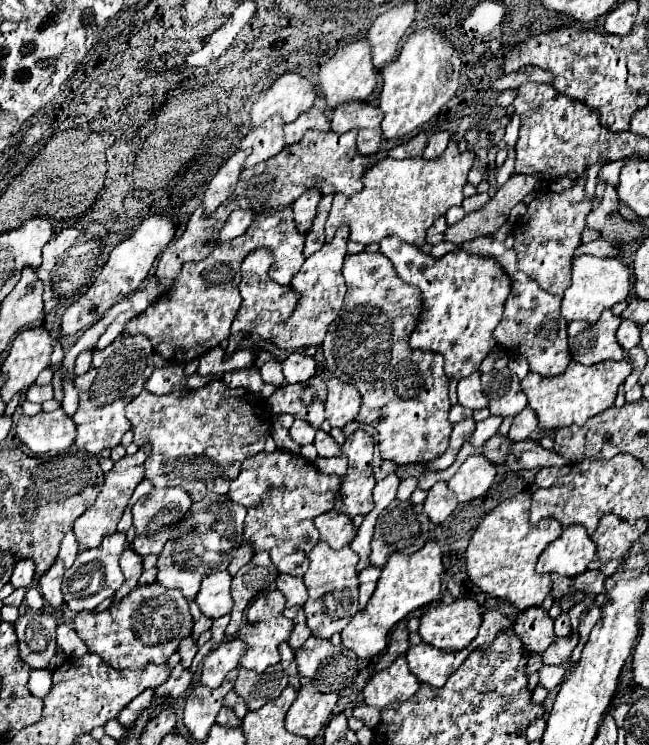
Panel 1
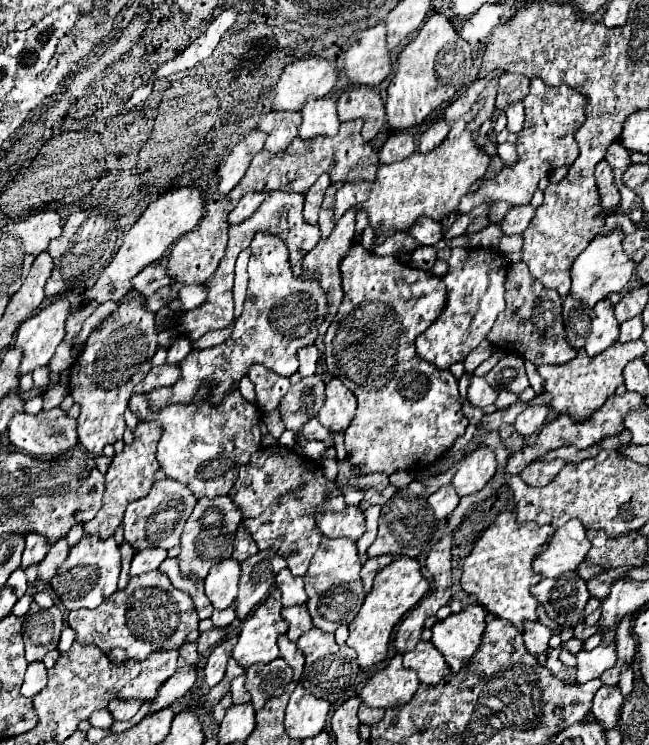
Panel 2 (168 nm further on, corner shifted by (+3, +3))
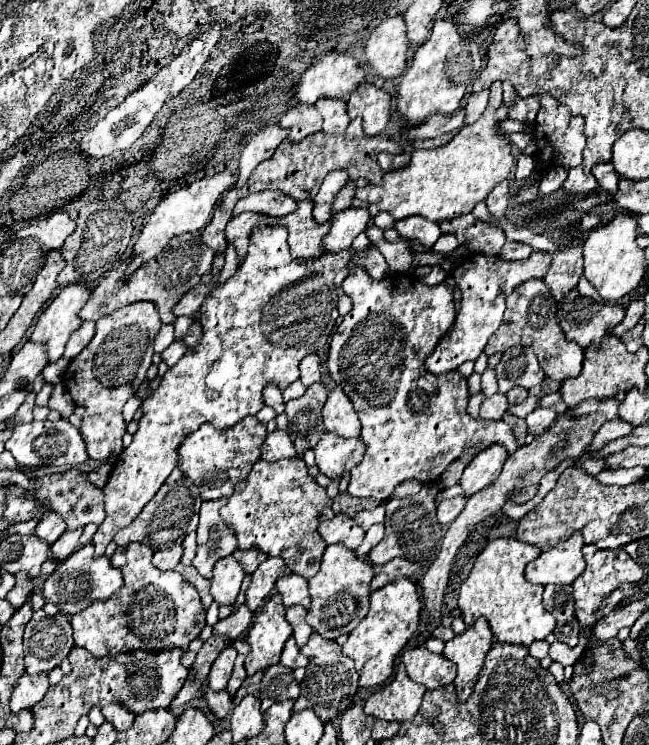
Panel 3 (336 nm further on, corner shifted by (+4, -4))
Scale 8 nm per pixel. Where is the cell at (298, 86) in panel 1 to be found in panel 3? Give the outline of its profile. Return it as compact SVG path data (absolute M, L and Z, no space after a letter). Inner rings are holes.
M329 53L317 65L309 67L297 89L299 103L315 103L319 97L351 95L365 79L365 69L359 59L349 53Z

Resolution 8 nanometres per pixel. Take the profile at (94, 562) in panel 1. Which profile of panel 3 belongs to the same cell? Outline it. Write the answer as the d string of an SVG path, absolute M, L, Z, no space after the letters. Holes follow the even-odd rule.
M92 544L81 547L79 551L75 551L71 557L67 557L65 561L59 563L59 567L55 569L55 573L51 573L43 585L43 595L47 601L55 603L61 613L65 615L75 615L83 609L87 609L93 601L101 599L109 599L115 591L121 589L123 585L123 577L119 569L113 569L107 557L99 557L93 559L94 546Z

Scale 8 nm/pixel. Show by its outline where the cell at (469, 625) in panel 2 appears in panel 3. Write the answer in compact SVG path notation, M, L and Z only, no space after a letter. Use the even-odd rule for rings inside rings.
M483 617L477 619L475 625L471 625L463 635L455 635L451 641L445 643L443 655L457 665L457 677L453 685L461 701L469 699L491 645L493 633Z

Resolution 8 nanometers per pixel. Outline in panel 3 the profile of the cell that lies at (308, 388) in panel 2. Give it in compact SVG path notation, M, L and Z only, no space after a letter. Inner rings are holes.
M313 383L313 387L307 387L303 397L293 399L285 405L285 413L289 417L287 433L293 441L293 447L297 449L297 455L303 455L305 451L313 449L313 445L317 445L317 441L321 439L321 433L325 431L321 421L321 409L325 401L325 385Z

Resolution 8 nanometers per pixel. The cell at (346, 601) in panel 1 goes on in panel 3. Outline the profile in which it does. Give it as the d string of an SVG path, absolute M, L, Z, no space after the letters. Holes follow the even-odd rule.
M327 545L319 573L309 579L311 607L307 611L307 623L325 639L335 639L341 633L351 633L369 611L369 583L373 577L373 565L359 559L355 551L349 551L345 545Z

